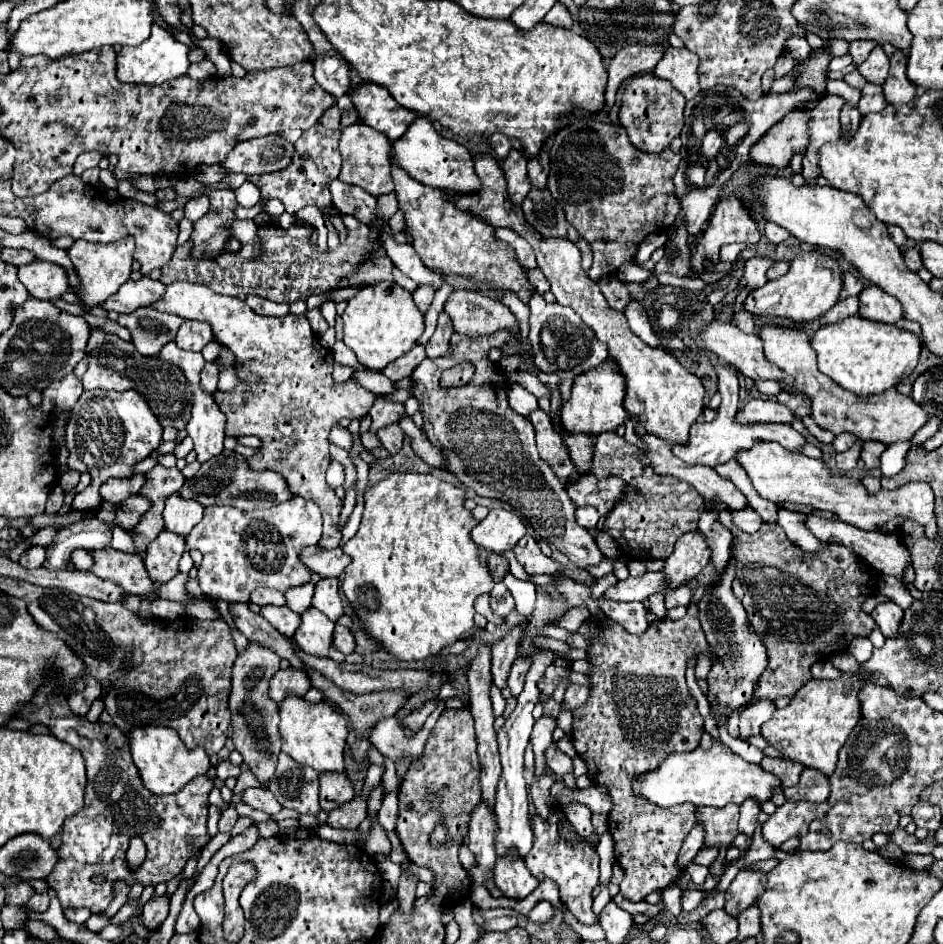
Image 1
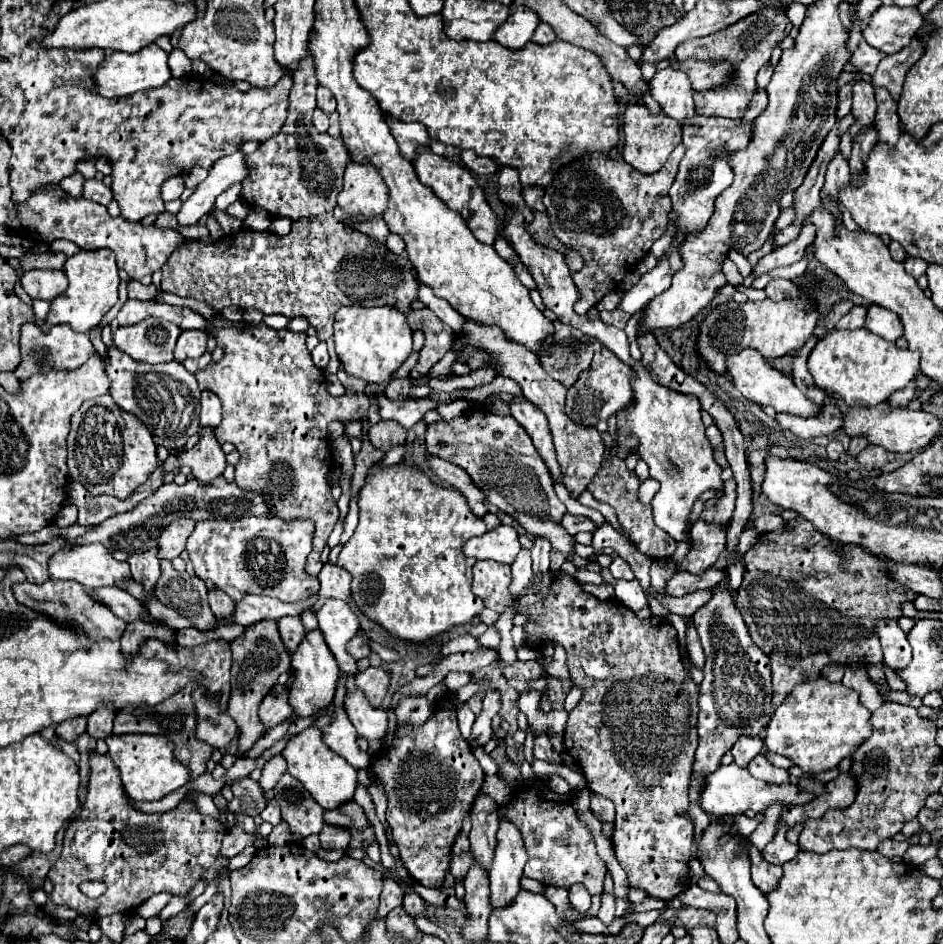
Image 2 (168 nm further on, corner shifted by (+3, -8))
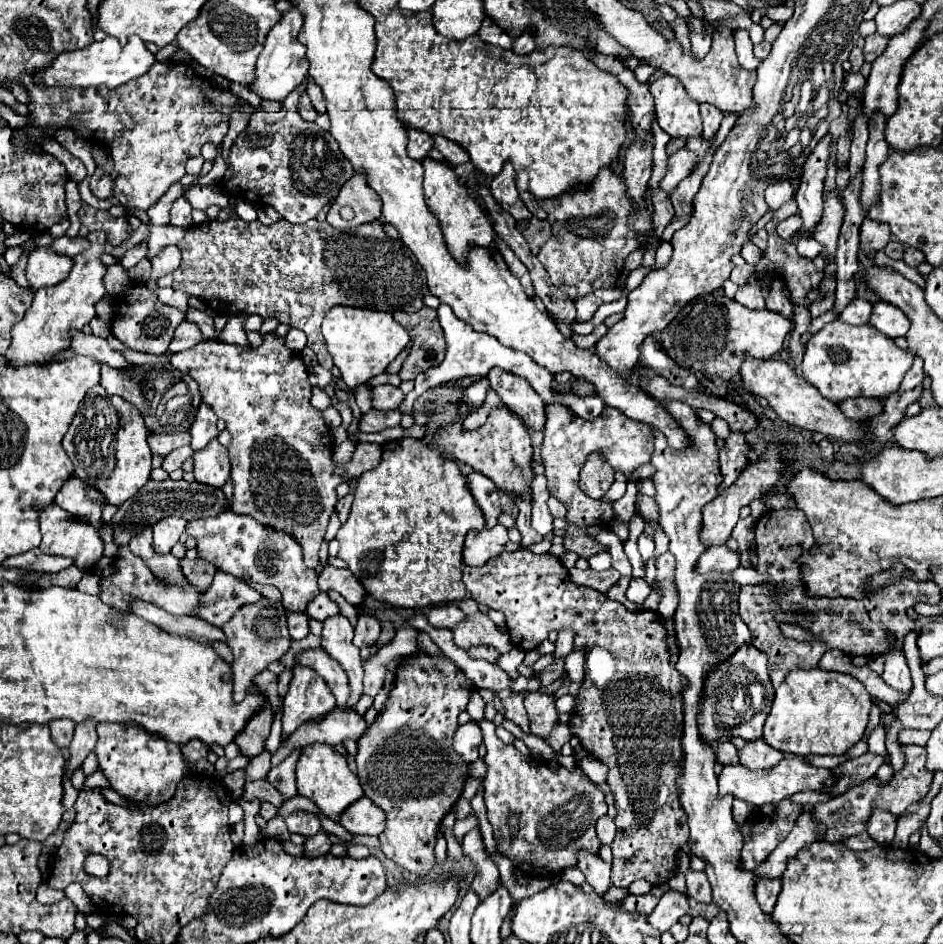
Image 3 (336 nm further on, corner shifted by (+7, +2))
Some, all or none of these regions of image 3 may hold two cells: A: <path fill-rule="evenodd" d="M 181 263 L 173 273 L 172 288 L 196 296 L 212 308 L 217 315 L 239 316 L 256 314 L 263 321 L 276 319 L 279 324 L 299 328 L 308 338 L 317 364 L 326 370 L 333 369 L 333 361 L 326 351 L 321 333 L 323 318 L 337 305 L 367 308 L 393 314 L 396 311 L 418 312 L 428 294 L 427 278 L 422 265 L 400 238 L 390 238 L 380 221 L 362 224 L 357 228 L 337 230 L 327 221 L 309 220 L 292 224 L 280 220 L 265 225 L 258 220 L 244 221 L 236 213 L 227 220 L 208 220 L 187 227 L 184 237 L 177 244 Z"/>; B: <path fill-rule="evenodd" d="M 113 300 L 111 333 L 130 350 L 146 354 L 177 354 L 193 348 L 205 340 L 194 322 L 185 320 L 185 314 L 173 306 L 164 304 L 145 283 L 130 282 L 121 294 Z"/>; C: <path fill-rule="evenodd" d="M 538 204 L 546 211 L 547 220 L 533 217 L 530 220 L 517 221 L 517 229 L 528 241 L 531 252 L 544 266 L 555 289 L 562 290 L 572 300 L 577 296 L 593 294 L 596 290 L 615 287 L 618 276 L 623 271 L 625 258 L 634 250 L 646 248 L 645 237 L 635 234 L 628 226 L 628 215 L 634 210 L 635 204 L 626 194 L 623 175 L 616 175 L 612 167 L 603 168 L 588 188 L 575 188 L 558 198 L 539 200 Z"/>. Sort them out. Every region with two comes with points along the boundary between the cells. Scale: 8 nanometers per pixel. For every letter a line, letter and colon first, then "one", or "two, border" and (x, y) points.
A: one
B: two, border (184, 318), (173, 331), (168, 345), (169, 351)
C: two, border (546, 221), (550, 224), (550, 234), (539, 247), (536, 256)

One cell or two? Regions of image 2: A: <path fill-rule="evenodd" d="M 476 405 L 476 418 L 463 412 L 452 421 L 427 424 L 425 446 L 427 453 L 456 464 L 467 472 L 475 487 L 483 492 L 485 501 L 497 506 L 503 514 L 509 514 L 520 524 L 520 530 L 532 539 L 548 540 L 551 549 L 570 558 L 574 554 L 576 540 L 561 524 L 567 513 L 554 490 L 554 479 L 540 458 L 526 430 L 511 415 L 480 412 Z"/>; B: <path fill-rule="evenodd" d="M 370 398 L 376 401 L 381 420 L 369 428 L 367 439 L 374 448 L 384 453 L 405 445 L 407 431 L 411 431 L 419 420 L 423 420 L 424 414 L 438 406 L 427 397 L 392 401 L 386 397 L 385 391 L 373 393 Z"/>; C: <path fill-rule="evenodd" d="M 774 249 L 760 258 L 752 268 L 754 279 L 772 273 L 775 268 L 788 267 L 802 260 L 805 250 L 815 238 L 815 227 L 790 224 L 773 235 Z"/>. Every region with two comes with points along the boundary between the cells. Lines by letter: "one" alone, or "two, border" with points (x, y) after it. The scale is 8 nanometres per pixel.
A: one
B: two, border (381, 419), (393, 419), (406, 431)
C: two, border (801, 227), (798, 235), (789, 242), (774, 247)

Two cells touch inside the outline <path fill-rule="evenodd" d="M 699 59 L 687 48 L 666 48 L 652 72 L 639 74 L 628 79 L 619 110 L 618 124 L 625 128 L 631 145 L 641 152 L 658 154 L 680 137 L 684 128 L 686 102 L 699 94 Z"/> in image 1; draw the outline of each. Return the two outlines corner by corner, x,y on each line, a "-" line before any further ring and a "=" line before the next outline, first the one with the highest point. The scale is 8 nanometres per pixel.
670,45
652,74
670,82
673,89
689,101
702,92
699,85
698,66
698,56
693,55
693,52
689,52
685,47
673,48
=
652,72
639,74
628,81
629,84
623,92
618,124
625,128
625,133
634,148
641,152
658,154
667,149
673,143
673,139
680,137
688,100
673,89
670,82
657,78

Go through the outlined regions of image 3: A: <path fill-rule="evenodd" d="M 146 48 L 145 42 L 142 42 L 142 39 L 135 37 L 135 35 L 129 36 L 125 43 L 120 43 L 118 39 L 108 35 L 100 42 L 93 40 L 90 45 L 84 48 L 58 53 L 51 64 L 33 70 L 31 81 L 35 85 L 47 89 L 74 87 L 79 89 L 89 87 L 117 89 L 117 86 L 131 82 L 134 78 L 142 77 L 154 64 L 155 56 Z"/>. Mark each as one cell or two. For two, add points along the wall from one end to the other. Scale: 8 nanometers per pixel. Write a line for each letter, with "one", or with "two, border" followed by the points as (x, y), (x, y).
A: one

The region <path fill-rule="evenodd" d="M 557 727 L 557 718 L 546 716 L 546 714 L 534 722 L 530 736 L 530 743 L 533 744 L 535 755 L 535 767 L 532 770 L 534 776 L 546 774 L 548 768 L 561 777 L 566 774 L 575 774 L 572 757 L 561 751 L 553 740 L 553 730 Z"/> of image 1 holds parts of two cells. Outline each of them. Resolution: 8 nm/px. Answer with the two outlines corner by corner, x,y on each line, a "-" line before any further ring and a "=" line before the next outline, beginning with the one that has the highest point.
543,714
539,720
534,722
532,735
530,736
530,743
533,744
533,753
535,755
535,767
532,770
534,776
546,774
548,767
545,761
545,749
554,742
553,730
557,727
557,718
546,716
546,714
=
555,742
545,749
545,761
547,767
558,776
564,777
566,774
575,774
572,757
561,751

